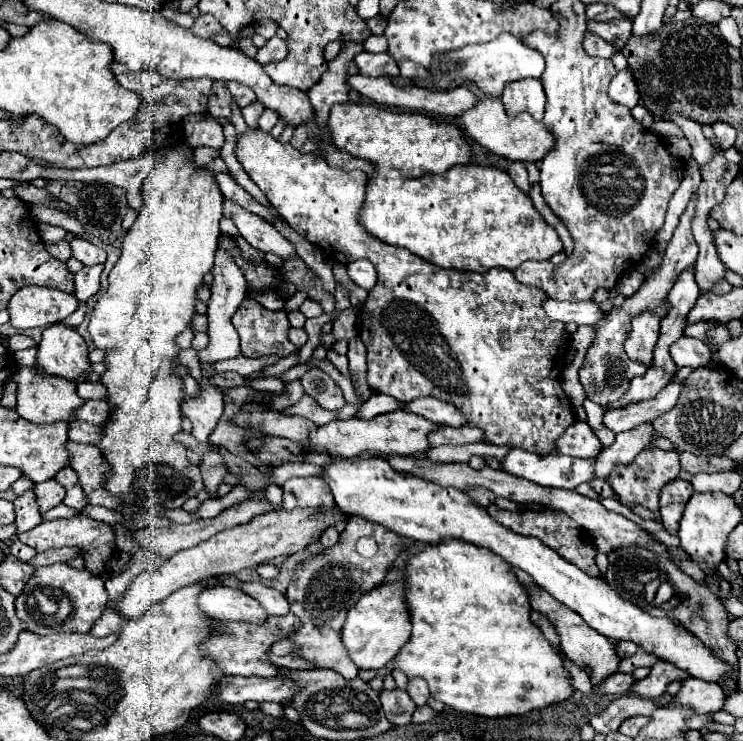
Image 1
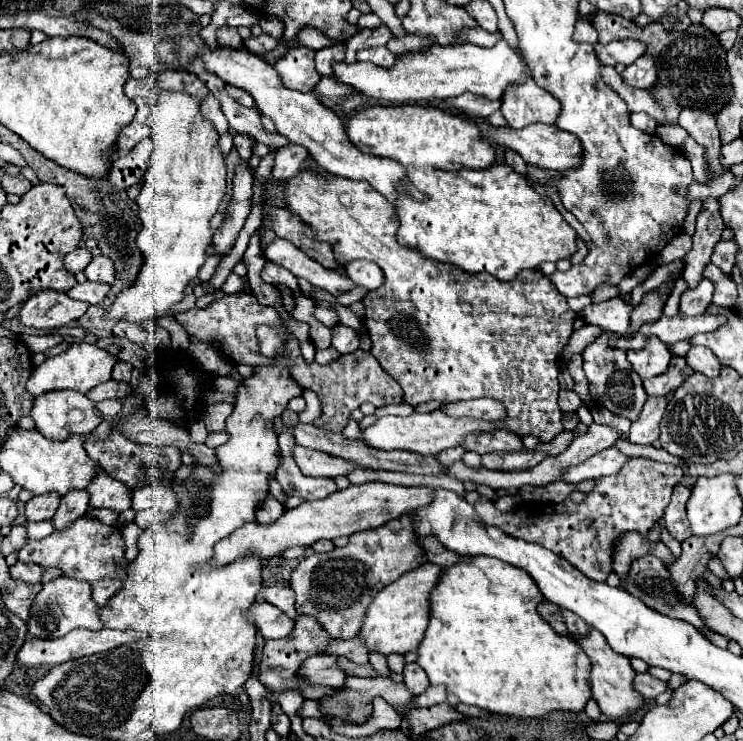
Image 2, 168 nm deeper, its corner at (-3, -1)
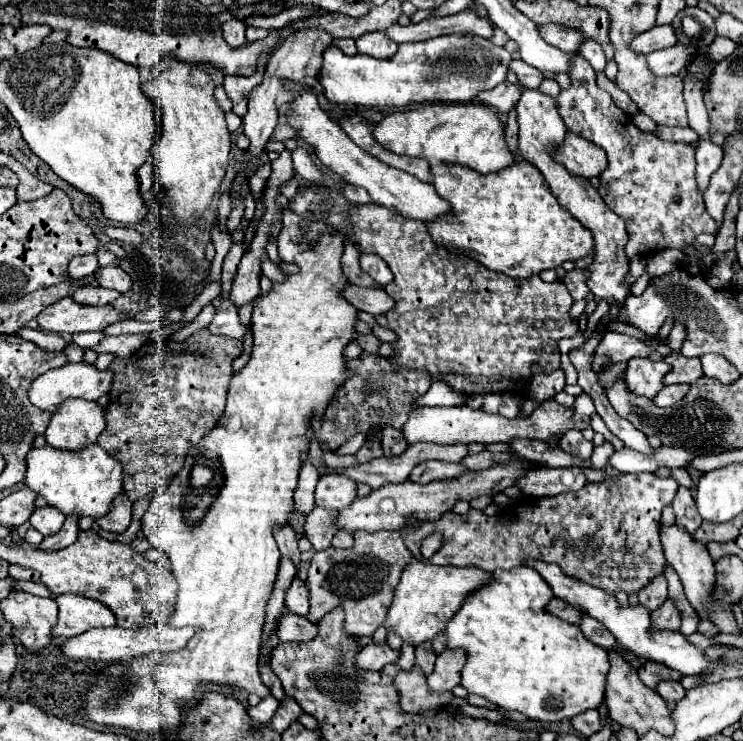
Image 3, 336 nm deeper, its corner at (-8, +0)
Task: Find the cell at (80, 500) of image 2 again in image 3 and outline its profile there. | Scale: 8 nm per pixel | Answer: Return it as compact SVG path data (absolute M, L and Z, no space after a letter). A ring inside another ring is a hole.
M74 514L66 516L64 526L56 534L44 538L42 544L40 544L40 548L44 548L44 550L60 550L60 548L70 546L76 540L76 536L78 536L78 520L80 518L76 518Z

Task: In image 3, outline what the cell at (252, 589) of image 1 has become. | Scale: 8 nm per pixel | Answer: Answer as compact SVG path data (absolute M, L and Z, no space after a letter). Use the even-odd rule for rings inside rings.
M294 578L294 582L290 584L290 588L286 590L286 608L294 614L306 616L308 614L308 596L306 596L306 584L298 578Z

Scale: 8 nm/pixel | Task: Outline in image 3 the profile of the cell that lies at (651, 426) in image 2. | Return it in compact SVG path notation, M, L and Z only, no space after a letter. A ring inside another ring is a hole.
M676 384L676 386L666 386L660 390L660 394L656 394L654 402L658 406L674 406L678 402L678 396L684 396L688 392L688 384Z

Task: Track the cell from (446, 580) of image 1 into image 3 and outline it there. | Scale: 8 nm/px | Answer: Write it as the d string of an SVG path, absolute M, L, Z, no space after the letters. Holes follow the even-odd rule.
M516 566L512 570L494 570L492 582L480 586L478 590L474 590L474 594L468 594L464 598L458 612L450 618L444 634L448 640L446 648L466 650L466 664L462 668L460 686L466 688L468 694L478 694L504 710L518 710L528 718L540 722L574 718L576 714L598 708L602 704L604 682L610 668L608 652L584 640L578 626L552 616L546 609L552 596L554 594L548 588L546 580L534 568Z

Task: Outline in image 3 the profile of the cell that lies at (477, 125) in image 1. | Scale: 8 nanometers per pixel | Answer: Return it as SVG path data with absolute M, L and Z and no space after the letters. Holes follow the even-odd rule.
M566 132L562 144L548 146L548 154L552 154L552 160L562 164L570 174L582 178L598 176L606 168L604 150L572 132Z

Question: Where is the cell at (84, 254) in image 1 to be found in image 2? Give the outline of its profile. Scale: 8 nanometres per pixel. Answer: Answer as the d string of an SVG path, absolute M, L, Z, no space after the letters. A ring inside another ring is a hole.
M97 255L93 257L93 261L85 267L85 277L89 281L97 281L97 283L107 283L107 285L113 285L115 283L115 269L113 269L113 263L103 257L103 255Z

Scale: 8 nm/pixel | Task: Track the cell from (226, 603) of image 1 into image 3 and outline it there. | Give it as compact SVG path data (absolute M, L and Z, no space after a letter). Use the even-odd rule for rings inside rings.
M288 612L280 618L276 634L280 642L302 642L302 640L312 640L316 632L318 632L316 624L308 622L308 618Z

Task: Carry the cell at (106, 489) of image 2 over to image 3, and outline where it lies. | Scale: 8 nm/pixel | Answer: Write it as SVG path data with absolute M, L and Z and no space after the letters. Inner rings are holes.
M122 492L112 500L112 510L100 518L96 518L96 524L110 532L124 532L132 518L132 502Z

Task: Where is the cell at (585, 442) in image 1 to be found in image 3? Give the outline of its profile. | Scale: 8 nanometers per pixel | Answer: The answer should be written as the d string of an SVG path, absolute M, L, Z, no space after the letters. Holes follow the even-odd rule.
M482 450L478 454L472 454L472 456L466 456L464 458L464 464L470 468L470 470L486 470L486 468L492 468L496 464L494 460L494 454L488 452L488 450Z

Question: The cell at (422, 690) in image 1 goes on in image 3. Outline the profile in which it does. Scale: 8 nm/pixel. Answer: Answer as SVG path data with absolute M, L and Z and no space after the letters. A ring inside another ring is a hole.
M422 642L416 646L416 666L422 670L424 676L430 676L436 664L436 654L432 650L432 642Z

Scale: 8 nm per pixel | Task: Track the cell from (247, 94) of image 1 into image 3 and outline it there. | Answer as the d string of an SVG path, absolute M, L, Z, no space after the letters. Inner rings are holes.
M264 53L260 55L257 66L258 72L254 76L248 76L248 78L242 78L242 76L226 76L224 78L224 90L226 90L228 98L234 104L234 108L232 108L234 114L238 114L238 116L244 116L246 114L248 96L262 82L262 76L264 76L269 59L269 54Z

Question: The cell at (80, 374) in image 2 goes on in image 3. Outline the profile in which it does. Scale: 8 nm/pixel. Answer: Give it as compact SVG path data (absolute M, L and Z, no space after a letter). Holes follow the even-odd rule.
M76 362L76 364L66 364L60 366L56 370L48 370L46 374L42 374L40 378L36 378L28 390L28 398L34 406L46 410L46 412L54 412L56 406L64 400L64 398L86 398L86 400L98 400L100 396L108 394L112 388L112 370L98 370L94 364L88 362Z

